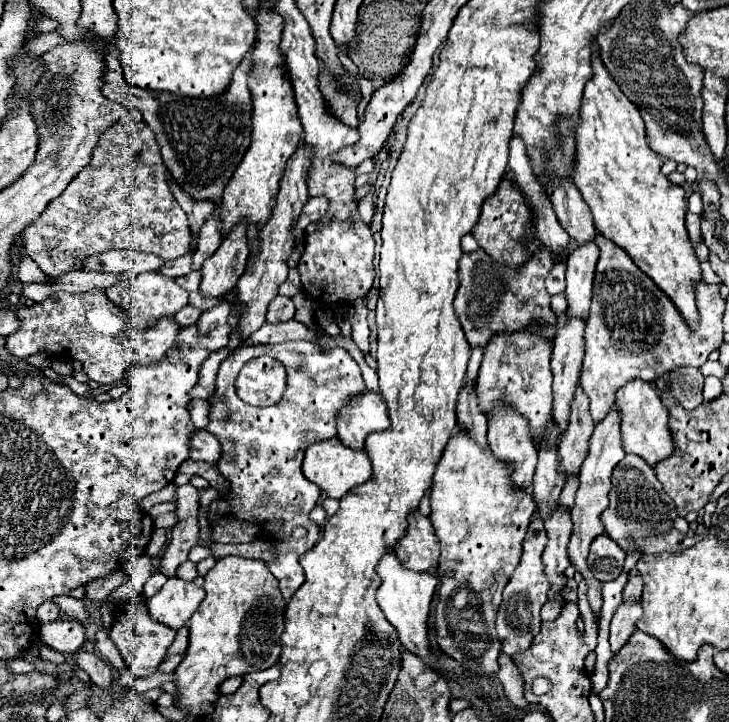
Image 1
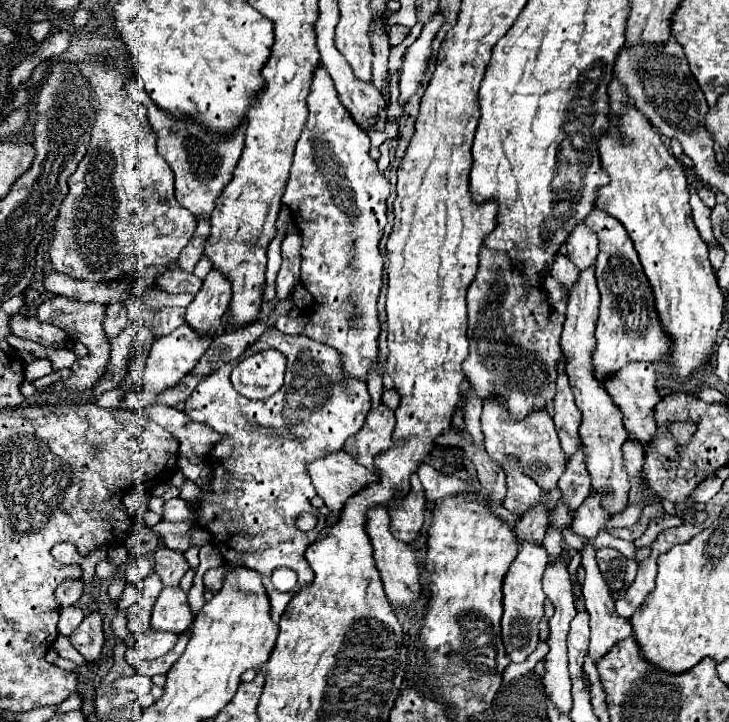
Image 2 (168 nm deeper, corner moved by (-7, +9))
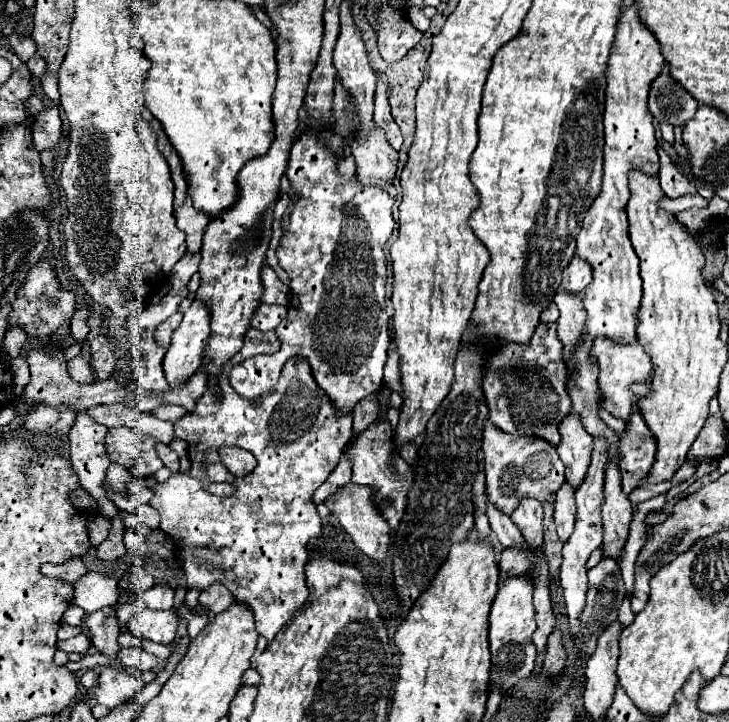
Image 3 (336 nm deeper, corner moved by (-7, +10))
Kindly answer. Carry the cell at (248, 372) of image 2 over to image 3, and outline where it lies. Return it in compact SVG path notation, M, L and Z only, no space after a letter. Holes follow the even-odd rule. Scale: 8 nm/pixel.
M306 128L300 140L290 150L288 180L296 194L296 206L290 214L290 224L282 236L276 256L282 270L290 276L292 300L288 304L286 318L278 324L276 336L280 340L280 350L276 354L264 354L236 364L230 372L232 388L246 396L258 398L270 392L280 376L284 364L294 356L308 360L314 380L330 396L330 402L338 412L350 412L358 400L374 394L382 386L382 370L386 364L386 350L390 344L390 328L386 314L386 254L384 246L394 230L392 206L394 200L386 190L364 186L356 178L344 178L336 170L336 160L342 154L342 140L332 132L326 146Z

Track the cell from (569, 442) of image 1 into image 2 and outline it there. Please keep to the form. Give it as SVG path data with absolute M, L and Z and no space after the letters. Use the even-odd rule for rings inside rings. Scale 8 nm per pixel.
M582 445L578 447L578 453L574 453L574 457L566 461L566 471L562 473L558 487L562 491L564 503L570 507L572 513L590 495L592 485L590 485L590 473L586 469L586 453L582 453Z

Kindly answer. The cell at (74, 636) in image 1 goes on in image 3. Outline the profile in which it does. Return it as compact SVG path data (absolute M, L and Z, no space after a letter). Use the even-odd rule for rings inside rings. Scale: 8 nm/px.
M70 604L70 606L68 606L68 610L64 612L62 622L64 622L64 624L70 624L70 626L78 626L78 624L84 620L84 616L86 616L86 612L84 612L80 606Z

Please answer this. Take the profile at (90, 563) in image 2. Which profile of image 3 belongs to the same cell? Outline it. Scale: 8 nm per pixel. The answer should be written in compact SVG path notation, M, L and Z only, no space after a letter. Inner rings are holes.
M96 514L88 520L88 536L90 536L92 546L100 546L106 540L108 532L110 532L110 522L104 516Z

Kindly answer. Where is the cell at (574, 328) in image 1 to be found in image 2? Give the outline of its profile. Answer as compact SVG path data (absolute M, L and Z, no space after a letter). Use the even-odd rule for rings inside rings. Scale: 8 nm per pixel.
M562 357L558 361L558 381L556 381L556 397L554 397L554 423L556 423L556 431L560 435L560 443L562 449L566 453L566 457L574 455L578 449L578 425L580 425L580 413L578 407L574 403L574 395L570 389L570 381L566 377L566 357Z

